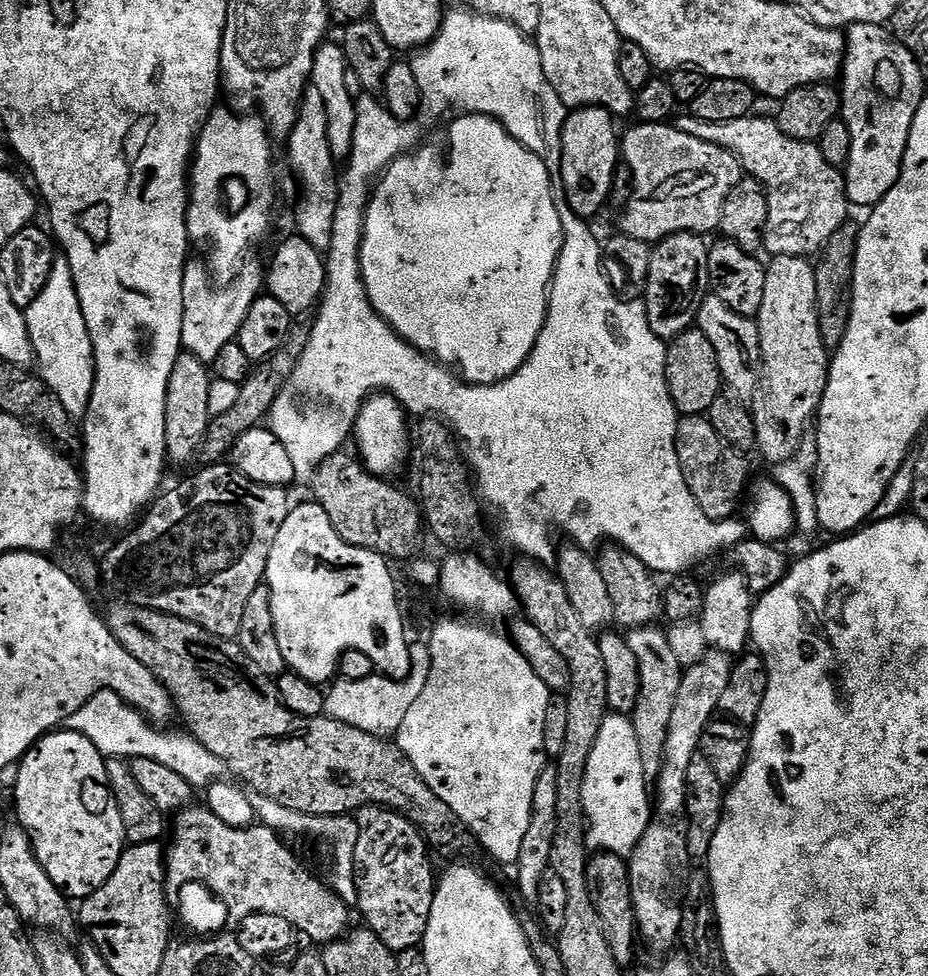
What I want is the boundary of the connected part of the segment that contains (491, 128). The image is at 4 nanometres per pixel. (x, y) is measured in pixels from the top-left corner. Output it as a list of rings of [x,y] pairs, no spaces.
[[[460,114],[456,121],[448,128],[448,156],[444,153],[444,148],[440,144],[421,143],[419,148],[413,148],[405,156],[400,156],[393,164],[385,167],[378,183],[372,189],[372,195],[368,197],[368,209],[364,211],[364,233],[360,243],[360,277],[364,283],[364,289],[368,295],[369,302],[374,306],[374,310],[382,317],[387,324],[395,330],[406,343],[412,344],[424,355],[432,357],[433,360],[451,366],[469,384],[497,384],[499,380],[504,380],[512,376],[528,360],[528,356],[534,350],[538,334],[544,325],[544,319],[548,316],[548,294],[552,283],[552,275],[556,273],[556,263],[560,257],[560,251],[564,245],[564,235],[562,234],[562,218],[558,214],[558,206],[554,206],[554,194],[552,193],[552,179],[548,173],[546,162],[538,154],[534,154],[522,142],[518,142],[514,137],[502,127],[499,120],[493,120],[490,116],[478,116],[475,114]]]

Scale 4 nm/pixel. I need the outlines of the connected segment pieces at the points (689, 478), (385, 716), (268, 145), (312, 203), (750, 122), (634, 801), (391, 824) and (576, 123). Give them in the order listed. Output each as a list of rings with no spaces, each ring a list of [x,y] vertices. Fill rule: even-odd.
[[[683,416],[677,421],[675,449],[683,477],[699,508],[712,520],[731,519],[736,514],[735,503],[743,497],[750,480],[743,455],[726,444],[704,416]]]
[[[373,674],[365,679],[333,681],[325,691],[325,715],[333,720],[346,722],[356,729],[365,730],[366,733],[389,739],[400,731],[412,705],[412,690],[406,685],[405,681],[391,680],[381,674]]]
[[[223,106],[217,107],[209,116],[196,141],[194,159],[190,165],[190,195],[188,196],[188,238],[193,245],[212,244],[213,273],[228,272],[244,256],[251,244],[256,244],[268,232],[272,224],[272,207],[276,204],[276,176],[272,173],[272,143],[267,124],[256,114],[227,112]],[[228,180],[241,180],[248,191],[248,201],[231,216],[224,209],[224,187]]]
[[[309,95],[301,103],[296,117],[296,127],[287,137],[288,160],[296,171],[296,180],[300,183],[300,201],[296,204],[295,231],[310,246],[327,250],[330,246],[330,234],[334,228],[334,210],[340,197],[338,189],[338,164],[330,150],[330,138],[326,134],[326,110],[322,102]]]
[[[680,114],[675,117],[674,127],[682,130],[682,134],[690,134],[690,138],[702,138],[702,142],[717,144],[727,152],[733,152],[740,161],[741,169],[764,187],[768,199],[768,217],[764,227],[763,247],[769,248],[772,256],[811,257],[819,253],[830,234],[834,234],[834,230],[838,230],[849,219],[850,205],[848,192],[844,189],[843,171],[830,166],[830,162],[822,158],[819,143],[790,138],[775,119],[767,120],[764,116],[756,115],[734,118],[730,122],[706,122],[691,114]]]
[[[624,714],[605,716],[594,748],[590,750],[586,776],[582,782],[586,835],[593,849],[613,852],[622,857],[631,853],[654,815],[649,788],[649,781],[642,774],[638,734],[634,734],[631,719]]]
[[[370,804],[355,813],[355,817],[360,833],[354,851],[354,870],[358,912],[364,915],[363,923],[386,942],[391,952],[399,954],[420,948],[438,883],[437,877],[432,877],[432,864],[428,861],[428,841],[415,824],[392,808]]]
[[[578,108],[569,111],[562,130],[562,158],[560,173],[564,183],[564,196],[570,210],[585,218],[593,218],[609,203],[612,179],[616,165],[622,160],[622,144],[616,140],[616,124],[612,113],[604,108]]]

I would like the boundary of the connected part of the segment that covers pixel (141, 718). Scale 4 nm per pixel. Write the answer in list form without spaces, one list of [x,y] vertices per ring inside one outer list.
[[[108,689],[95,691],[65,719],[64,724],[69,731],[80,732],[93,742],[106,758],[153,758],[170,770],[177,771],[196,790],[207,789],[218,779],[223,779],[228,772],[225,763],[194,739],[191,733],[160,729],[163,727],[155,726],[143,713]]]

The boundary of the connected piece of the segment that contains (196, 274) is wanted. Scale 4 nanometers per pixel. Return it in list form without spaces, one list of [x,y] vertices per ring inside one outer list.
[[[195,262],[189,263],[182,278],[182,306],[184,313],[181,320],[181,345],[191,355],[205,362],[215,362],[222,346],[237,339],[240,328],[246,322],[247,312],[262,292],[262,276],[256,272],[244,272],[233,284],[225,288],[215,288],[208,281],[210,272]]]

